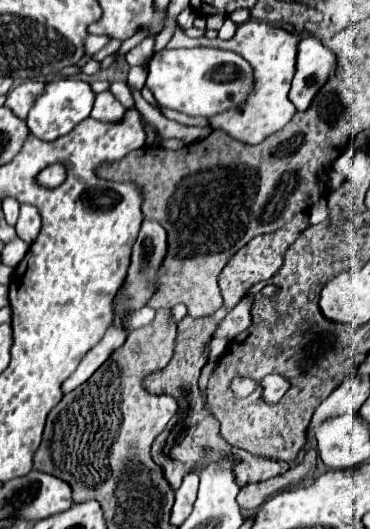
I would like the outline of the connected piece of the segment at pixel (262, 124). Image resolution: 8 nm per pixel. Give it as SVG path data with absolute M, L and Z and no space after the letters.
M248 20L238 26L234 38L230 40L208 40L208 38L188 38L182 34L178 28L172 40L168 42L168 48L192 48L192 46L212 46L212 48L224 48L224 50L234 50L242 54L250 64L254 64L254 76L258 76L258 90L254 90L254 98L242 106L242 110L228 110L226 114L216 114L210 118L210 124L214 130L224 130L232 138L246 142L246 144L256 144L262 142L264 138L272 136L274 132L282 130L292 116L296 114L294 104L288 98L290 92L290 82L294 78L296 70L296 54L298 54L298 44L302 36L296 32L288 32L284 28L272 26L268 22L258 22L258 20Z

